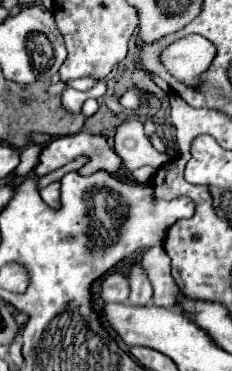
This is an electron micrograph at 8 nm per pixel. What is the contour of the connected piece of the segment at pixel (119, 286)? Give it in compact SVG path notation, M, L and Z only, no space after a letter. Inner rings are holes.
M113 273L109 275L103 283L101 283L101 297L103 301L111 303L111 301L127 301L129 297L129 281L125 275Z

